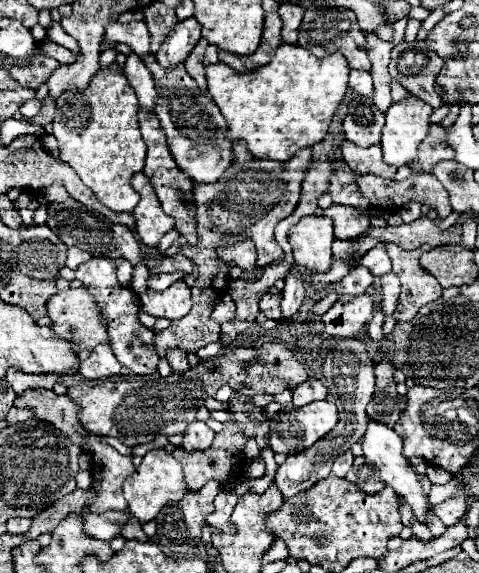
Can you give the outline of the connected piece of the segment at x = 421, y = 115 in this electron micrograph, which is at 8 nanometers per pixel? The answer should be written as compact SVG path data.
M418 98L392 104L382 130L382 152L386 164L410 166L418 158L418 146L430 132L432 106Z

